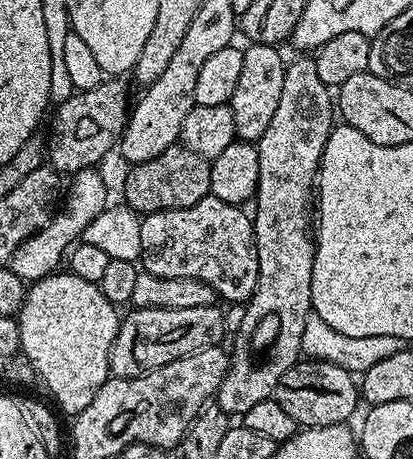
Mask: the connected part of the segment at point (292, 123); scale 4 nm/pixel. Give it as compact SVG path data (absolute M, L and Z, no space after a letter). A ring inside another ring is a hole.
M298 55L287 64L280 103L272 123L256 143L258 189L252 198L252 220L260 271L256 291L245 302L246 310L238 321L234 350L228 353L230 366L216 394L216 403L231 419L241 418L256 403L271 400L280 375L303 356L300 338L304 335L304 319L312 311L315 246L311 234L306 234L306 208L311 208L322 152L335 124L331 86L320 79L313 59Z

